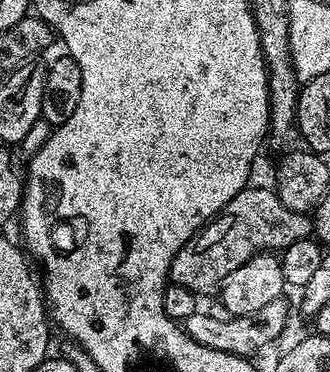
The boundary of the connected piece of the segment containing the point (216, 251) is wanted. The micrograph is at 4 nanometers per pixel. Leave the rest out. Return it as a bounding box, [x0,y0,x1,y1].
[169,185,312,297]

